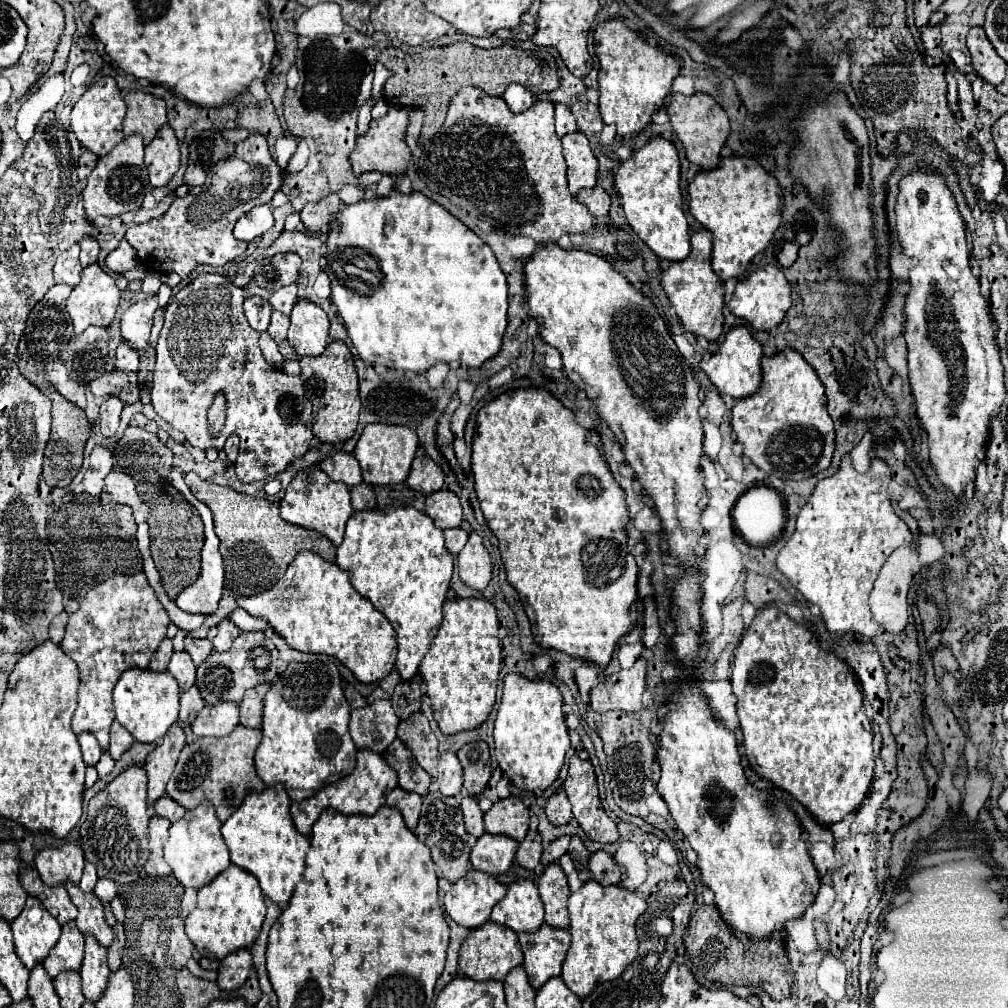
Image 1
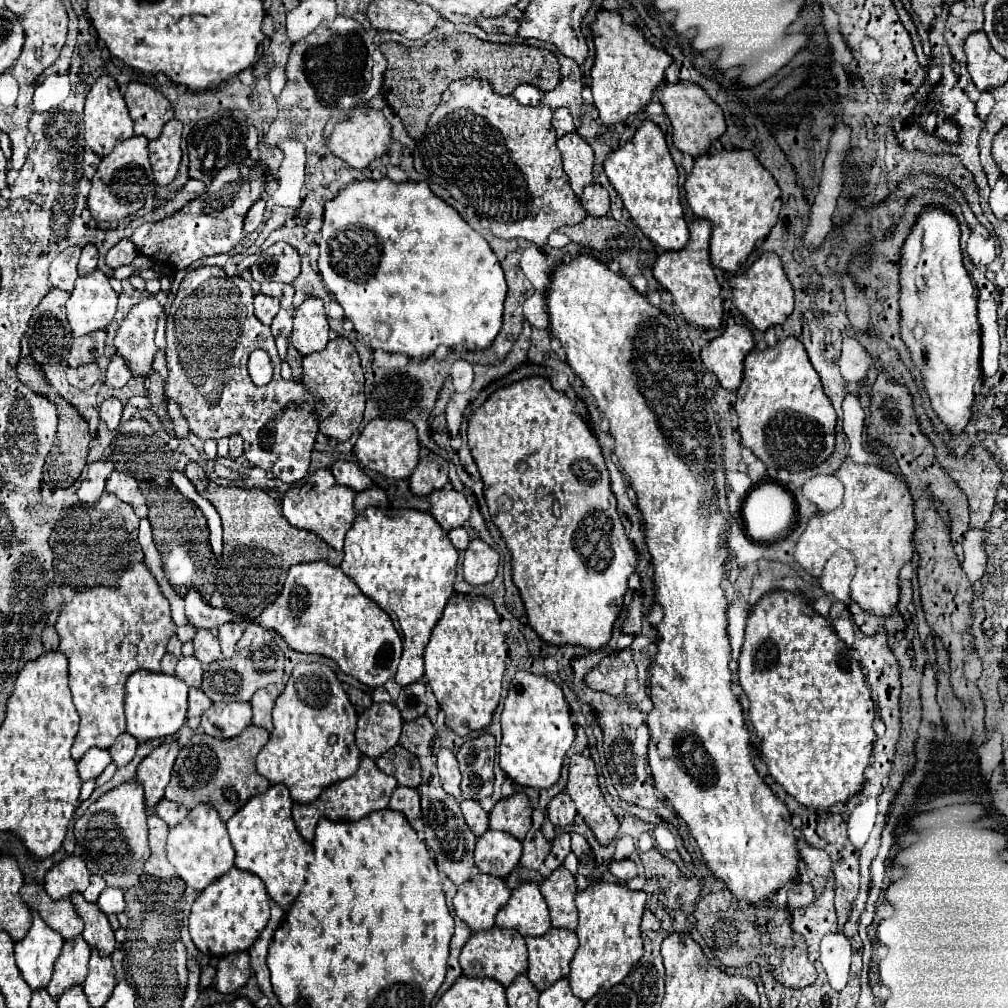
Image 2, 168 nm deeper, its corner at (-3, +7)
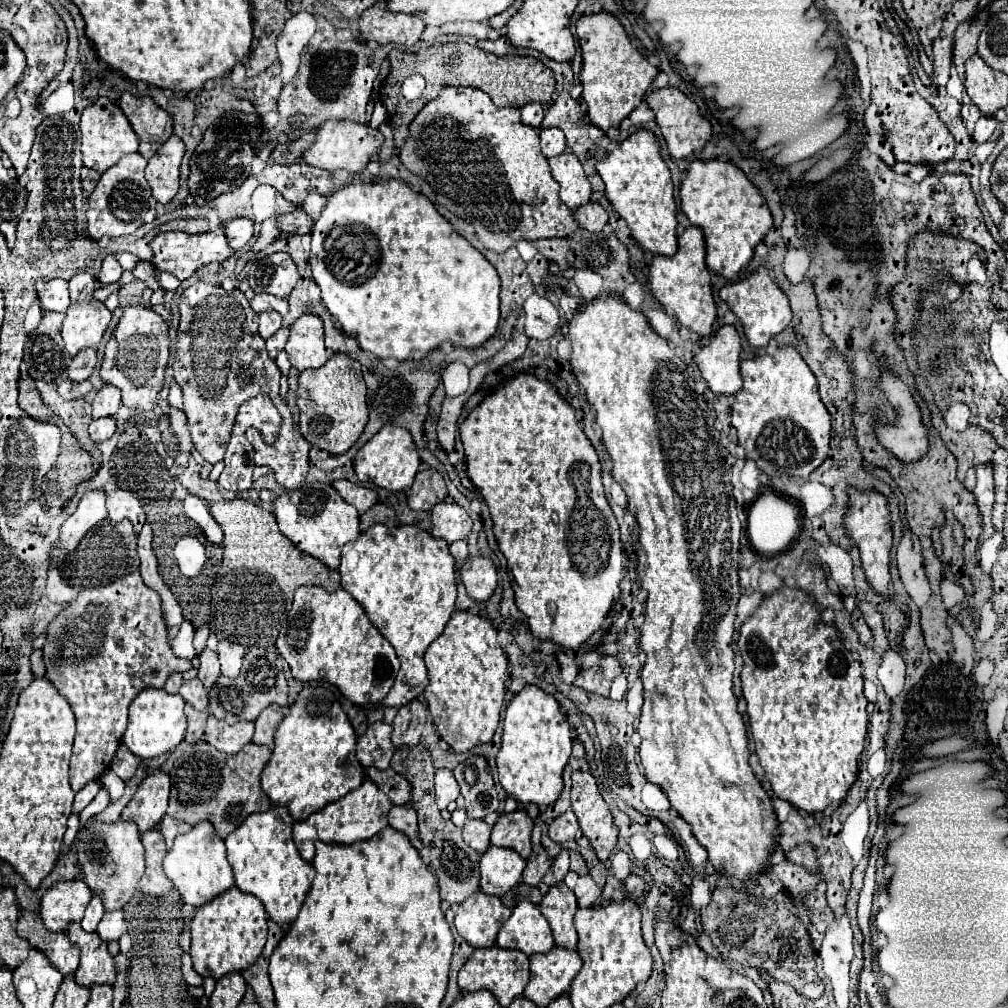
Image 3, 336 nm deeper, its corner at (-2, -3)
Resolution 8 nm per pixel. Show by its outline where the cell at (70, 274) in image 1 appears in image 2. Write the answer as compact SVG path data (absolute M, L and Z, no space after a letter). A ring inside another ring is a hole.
M64 249L50 265L50 283L56 289L62 291L72 291L74 289L74 281L78 277L76 273L76 265L78 265L78 257L80 257L82 249Z

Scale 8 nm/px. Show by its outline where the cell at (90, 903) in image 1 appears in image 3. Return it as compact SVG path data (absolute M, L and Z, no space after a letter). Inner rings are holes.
M71 923L67 935L81 949L77 981L85 987L95 983L113 985L115 967L113 967L113 955L109 953L107 943L101 943L101 937L97 933L87 933L79 923Z

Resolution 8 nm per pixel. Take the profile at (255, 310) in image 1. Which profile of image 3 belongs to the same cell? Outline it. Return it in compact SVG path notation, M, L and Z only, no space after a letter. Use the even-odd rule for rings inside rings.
M277 311L259 313L259 335L263 339L269 339L279 327L281 327L281 315Z

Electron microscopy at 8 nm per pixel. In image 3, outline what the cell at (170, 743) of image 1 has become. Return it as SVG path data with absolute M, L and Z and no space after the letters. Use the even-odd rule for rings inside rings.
M157 769L153 771L153 775L147 775L141 781L133 799L121 813L121 819L135 821L141 833L153 829L159 825L161 817L167 811L167 799L169 799L169 775Z

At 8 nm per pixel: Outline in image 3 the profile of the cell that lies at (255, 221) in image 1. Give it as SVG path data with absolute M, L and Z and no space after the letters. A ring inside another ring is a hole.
M231 219L225 225L225 235L227 235L229 245L235 251L243 249L251 241L251 237L253 237L253 227L255 227L255 223L251 219Z

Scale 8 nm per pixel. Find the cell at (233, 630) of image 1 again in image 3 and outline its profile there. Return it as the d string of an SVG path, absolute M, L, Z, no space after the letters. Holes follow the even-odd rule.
M221 639L217 655L219 655L219 661L221 661L221 673L225 677L237 677L239 671L241 671L245 647L241 647L239 643L231 643L229 639Z

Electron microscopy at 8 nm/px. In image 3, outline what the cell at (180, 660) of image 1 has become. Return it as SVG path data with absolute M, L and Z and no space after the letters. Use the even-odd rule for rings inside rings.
M191 679L191 681L183 681L181 689L179 689L179 695L191 703L197 711L205 711L207 705L209 705L209 699L207 699L207 689L203 687L203 683L199 679Z

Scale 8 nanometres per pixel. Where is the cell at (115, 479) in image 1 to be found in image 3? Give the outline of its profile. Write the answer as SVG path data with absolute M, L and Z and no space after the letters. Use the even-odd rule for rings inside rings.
M117 489L117 491L107 493L107 511L109 511L109 519L113 521L129 519L133 523L135 533L139 533L141 527L145 525L145 511L139 499L129 491Z

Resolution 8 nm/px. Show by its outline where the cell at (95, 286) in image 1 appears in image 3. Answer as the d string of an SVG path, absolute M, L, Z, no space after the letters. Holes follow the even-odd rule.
M103 301L71 303L63 321L63 341L69 355L77 355L85 347L97 347L111 323L111 311Z

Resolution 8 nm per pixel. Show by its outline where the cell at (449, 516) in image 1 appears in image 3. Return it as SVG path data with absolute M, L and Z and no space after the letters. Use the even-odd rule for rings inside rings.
M441 501L439 505L435 505L431 509L431 523L433 537L441 537L447 543L467 539L473 525L467 511L455 501Z

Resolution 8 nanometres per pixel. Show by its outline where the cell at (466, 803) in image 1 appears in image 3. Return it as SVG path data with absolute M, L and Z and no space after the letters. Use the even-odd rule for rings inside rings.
M467 819L463 825L465 843L479 853L483 853L489 847L489 835L491 827L483 819Z

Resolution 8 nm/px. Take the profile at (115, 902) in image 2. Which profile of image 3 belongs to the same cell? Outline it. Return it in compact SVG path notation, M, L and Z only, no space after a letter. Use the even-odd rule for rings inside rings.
M121 909L105 911L105 915L103 915L103 919L99 921L99 927L97 927L99 937L105 939L105 941L111 941L111 939L119 939L125 931L127 931L127 925L125 925L123 911Z

